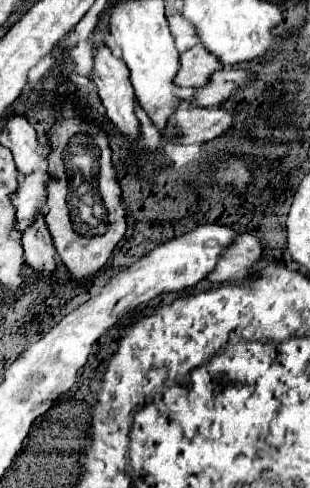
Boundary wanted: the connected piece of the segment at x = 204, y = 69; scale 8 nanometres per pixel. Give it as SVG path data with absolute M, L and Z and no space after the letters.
M197 44L180 55L180 70L174 78L176 86L202 86L212 70L218 70L220 62L212 58L202 44Z

